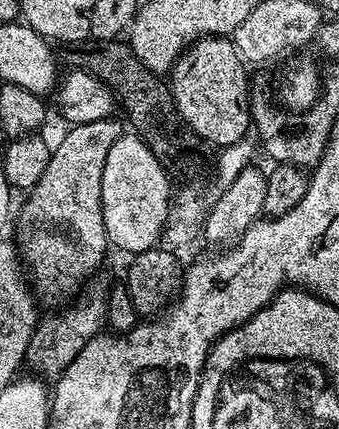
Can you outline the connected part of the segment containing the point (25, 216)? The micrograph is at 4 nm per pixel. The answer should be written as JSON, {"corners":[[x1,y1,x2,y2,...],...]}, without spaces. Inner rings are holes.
{"corners":[[104,118,95,120,91,124,69,126,66,131,61,143,52,147,46,171,28,191,29,199,21,210,21,238,25,241,23,262,27,267,27,278,31,283,31,289,42,303,65,304,76,299,86,285,84,282,100,268,101,261,105,258,105,250,110,249,109,237,103,224,101,177,103,164,107,164,107,152,111,152,111,144,115,144,115,140,121,138,123,127,113,118]]}

